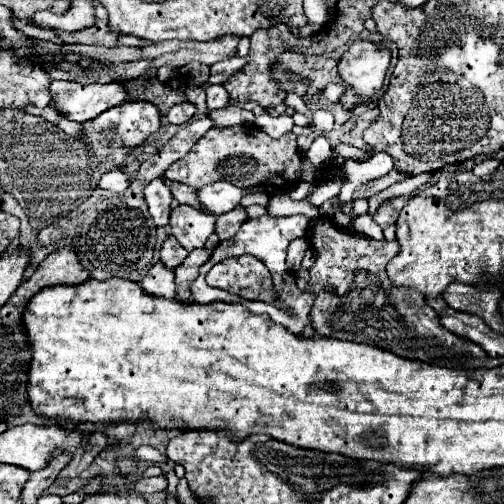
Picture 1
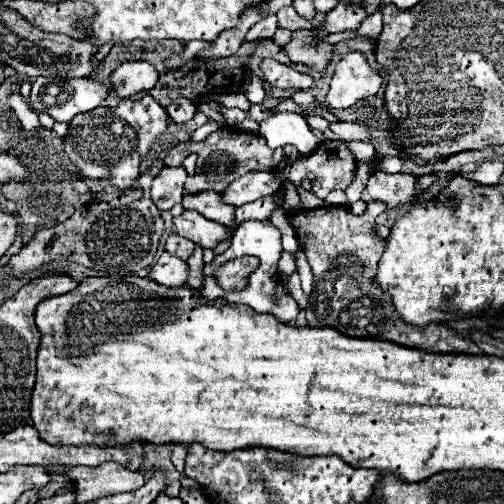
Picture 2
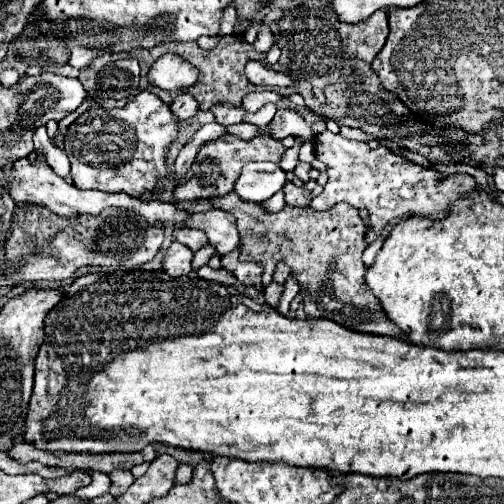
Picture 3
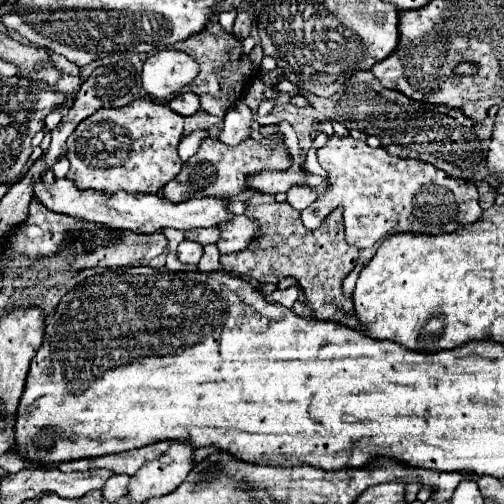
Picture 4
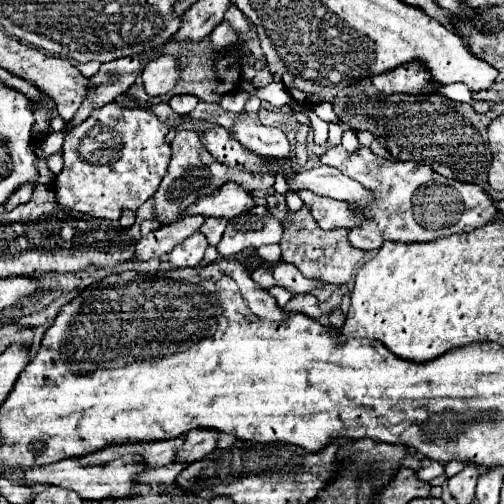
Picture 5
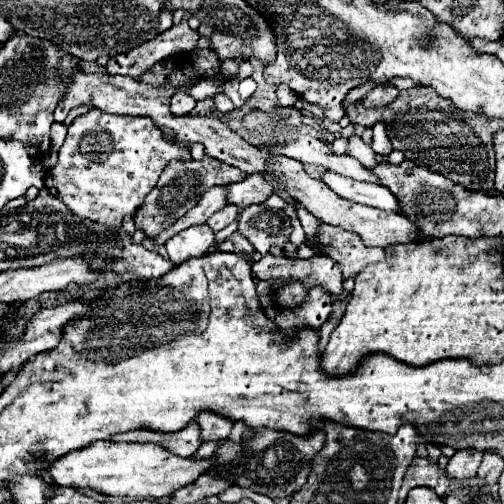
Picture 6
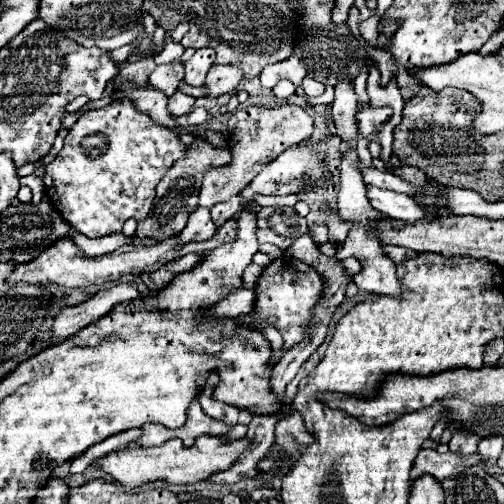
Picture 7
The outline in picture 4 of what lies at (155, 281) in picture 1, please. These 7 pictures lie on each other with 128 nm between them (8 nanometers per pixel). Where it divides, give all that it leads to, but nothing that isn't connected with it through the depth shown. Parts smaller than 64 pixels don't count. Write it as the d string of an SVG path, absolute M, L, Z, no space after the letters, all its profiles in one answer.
M182 240L178 244L178 260L188 266L196 266L204 254L204 246L196 244L194 240Z

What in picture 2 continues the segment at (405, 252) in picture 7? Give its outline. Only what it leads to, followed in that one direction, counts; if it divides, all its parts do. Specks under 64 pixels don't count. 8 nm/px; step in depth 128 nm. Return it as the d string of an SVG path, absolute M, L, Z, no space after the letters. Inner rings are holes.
M184 192L182 206L186 210L198 210L210 220L218 220L222 224L236 224L236 208L224 204L218 192L198 192L198 194ZM370 202L362 216L354 216L346 206L322 206L316 210L296 210L288 214L300 248L306 252L308 264L314 274L314 288L308 298L306 320L310 326L332 326L342 334L356 338L376 338L390 340L400 346L440 352L440 354L482 354L482 350L470 340L456 334L448 326L426 326L416 328L406 324L392 306L392 300L386 292L374 282L378 260L384 252L384 240L378 240L374 234L374 218L384 212L382 202ZM244 256L239 259L234 259L228 264L224 264L216 278L224 288L242 288L246 282L246 276L256 268L255 256ZM356 300L370 300L368 306L350 308Z

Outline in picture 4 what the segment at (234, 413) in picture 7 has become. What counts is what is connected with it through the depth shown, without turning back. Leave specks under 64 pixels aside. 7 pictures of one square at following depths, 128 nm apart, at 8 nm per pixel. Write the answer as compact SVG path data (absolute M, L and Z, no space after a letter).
M174 442L166 454L136 472L128 484L128 494L136 502L170 494L192 470L194 450L188 442Z

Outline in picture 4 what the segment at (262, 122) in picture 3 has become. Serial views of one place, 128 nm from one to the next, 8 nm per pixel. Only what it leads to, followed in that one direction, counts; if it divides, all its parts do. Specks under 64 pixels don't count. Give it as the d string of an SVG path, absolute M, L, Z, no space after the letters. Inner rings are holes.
M244 102L232 104L232 108L228 108L228 114L224 116L222 134L218 138L226 144L240 144L242 140L250 138L250 134L252 134L250 124L252 124L254 116L256 114ZM194 130L192 134L188 134L188 136L184 136L184 138L180 140L180 144L178 144L178 154L180 154L180 158L182 158L184 162L186 162L190 156L196 154L202 138L206 138L206 134L204 134L202 130Z

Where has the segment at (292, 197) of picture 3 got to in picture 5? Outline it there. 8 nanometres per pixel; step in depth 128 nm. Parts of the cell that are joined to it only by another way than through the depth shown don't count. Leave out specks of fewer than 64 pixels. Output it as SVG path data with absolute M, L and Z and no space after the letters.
M308 190L296 192L296 194L310 208L314 220L324 230L332 230L332 228L348 228L348 230L352 230L352 228L368 222L366 216L358 214L356 210L352 210L348 204L344 204L340 200L332 200L328 196L316 196L314 192L308 192Z

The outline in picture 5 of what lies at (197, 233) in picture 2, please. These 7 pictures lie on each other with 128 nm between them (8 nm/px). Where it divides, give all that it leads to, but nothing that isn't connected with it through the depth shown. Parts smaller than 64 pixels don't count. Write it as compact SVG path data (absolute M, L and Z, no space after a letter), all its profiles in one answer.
M256 206L228 222L224 236L218 242L218 252L228 258L248 246L260 248L264 244L278 244L282 234L284 226L280 220L276 220L266 206Z

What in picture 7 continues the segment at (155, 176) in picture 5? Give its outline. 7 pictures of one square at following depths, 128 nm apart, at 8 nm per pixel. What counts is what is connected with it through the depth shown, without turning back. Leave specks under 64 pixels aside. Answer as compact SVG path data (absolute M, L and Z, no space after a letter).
M122 98L114 100L112 104L88 110L80 116L80 120L70 128L64 148L60 154L46 166L44 174L44 188L50 196L54 208L84 236L88 238L100 238L122 230L122 224L128 218L144 220L150 212L150 206L154 202L154 188L166 174L166 170L182 158L182 152L186 150L184 144L180 144L174 130L164 128L162 124L156 124L146 112L140 112L132 100Z

